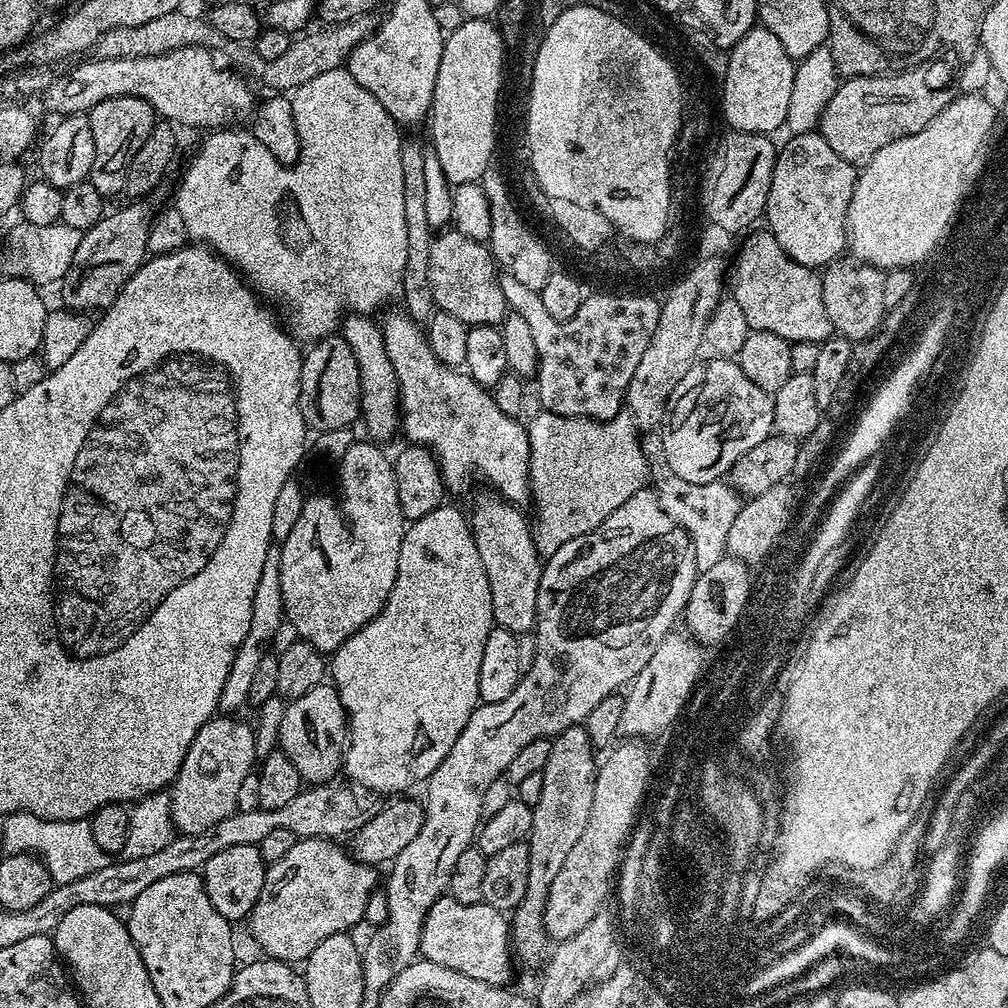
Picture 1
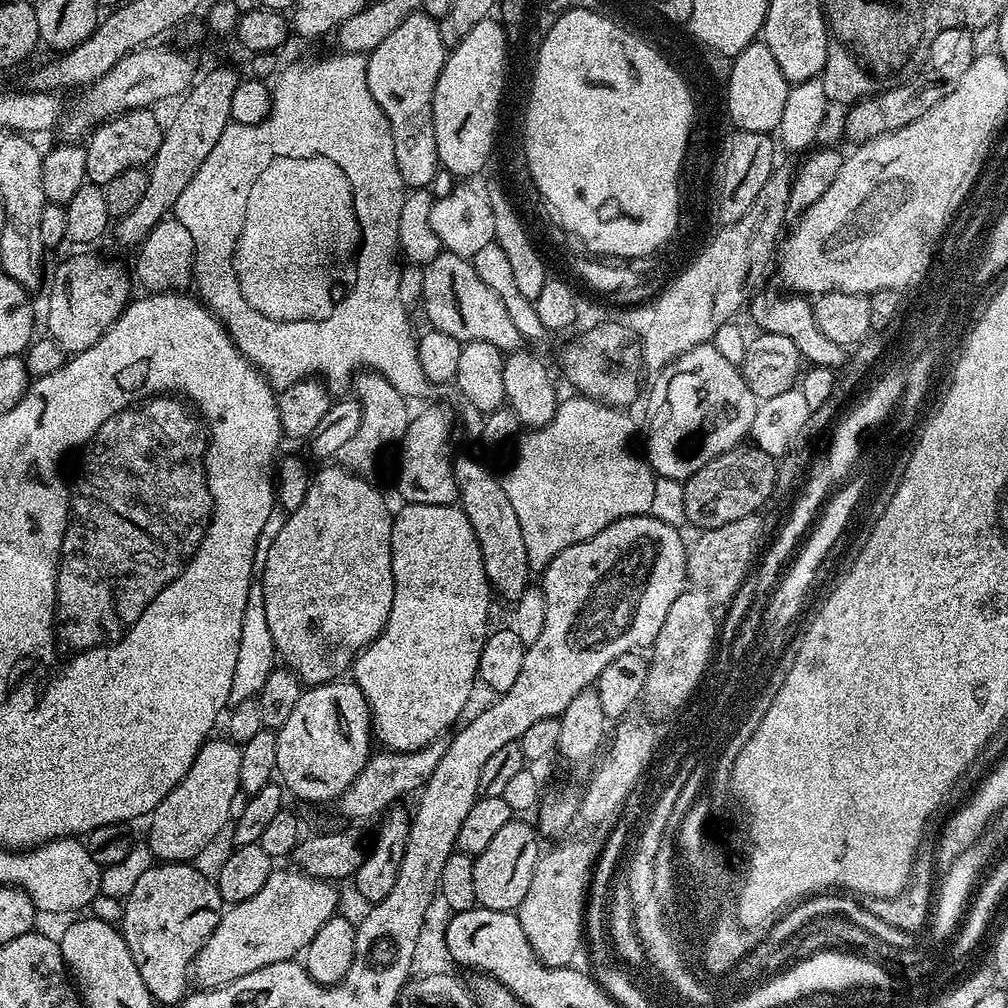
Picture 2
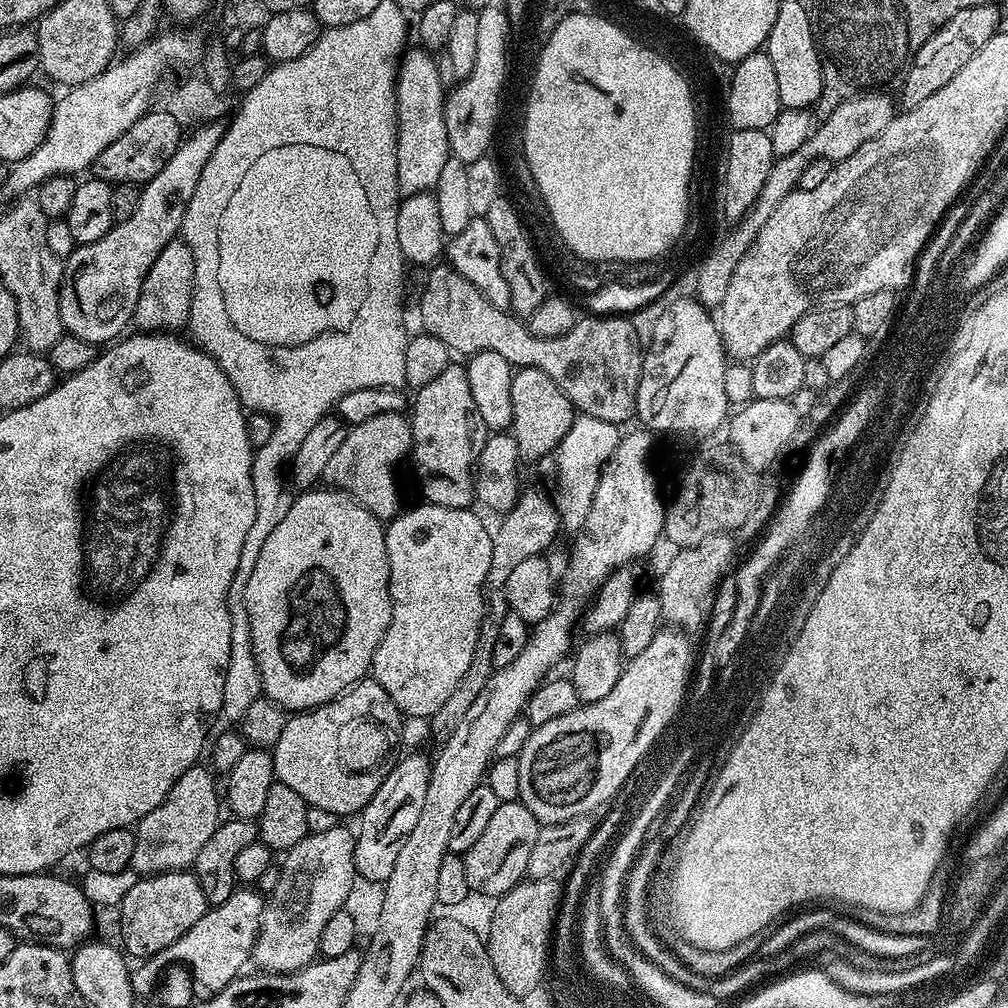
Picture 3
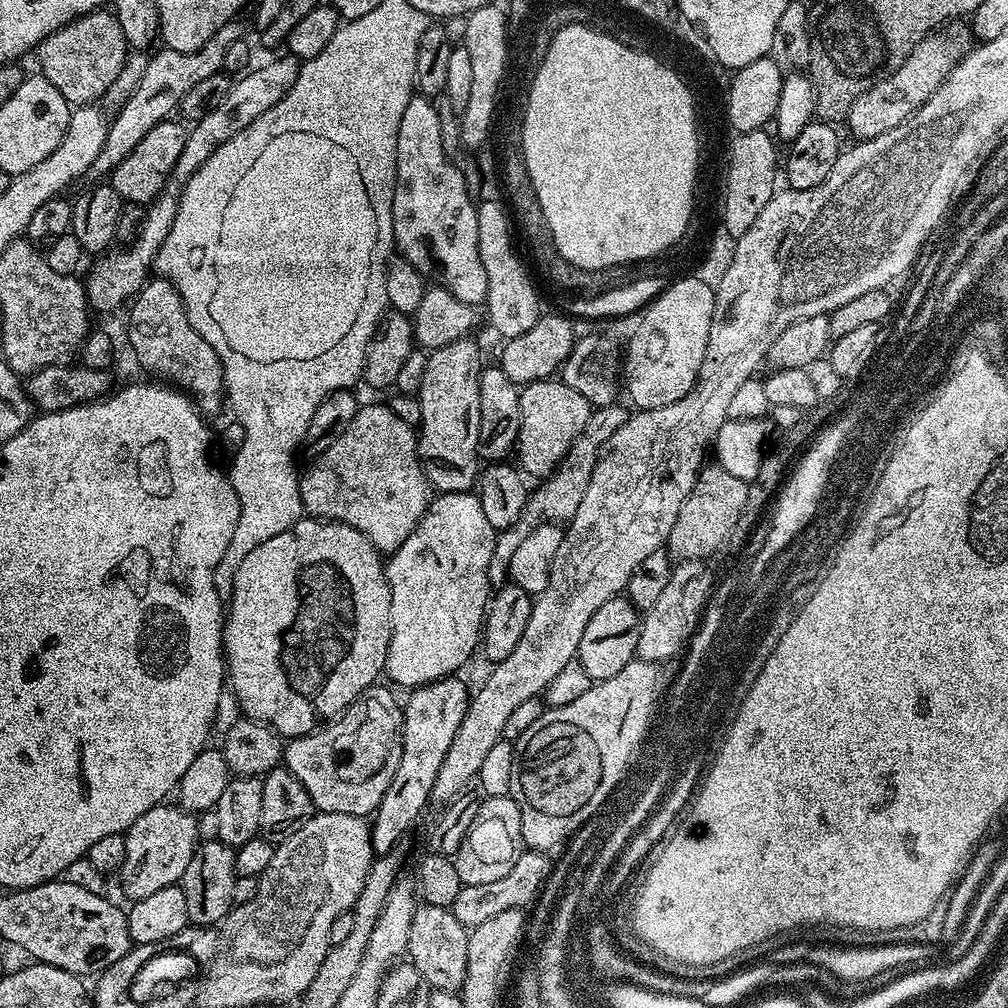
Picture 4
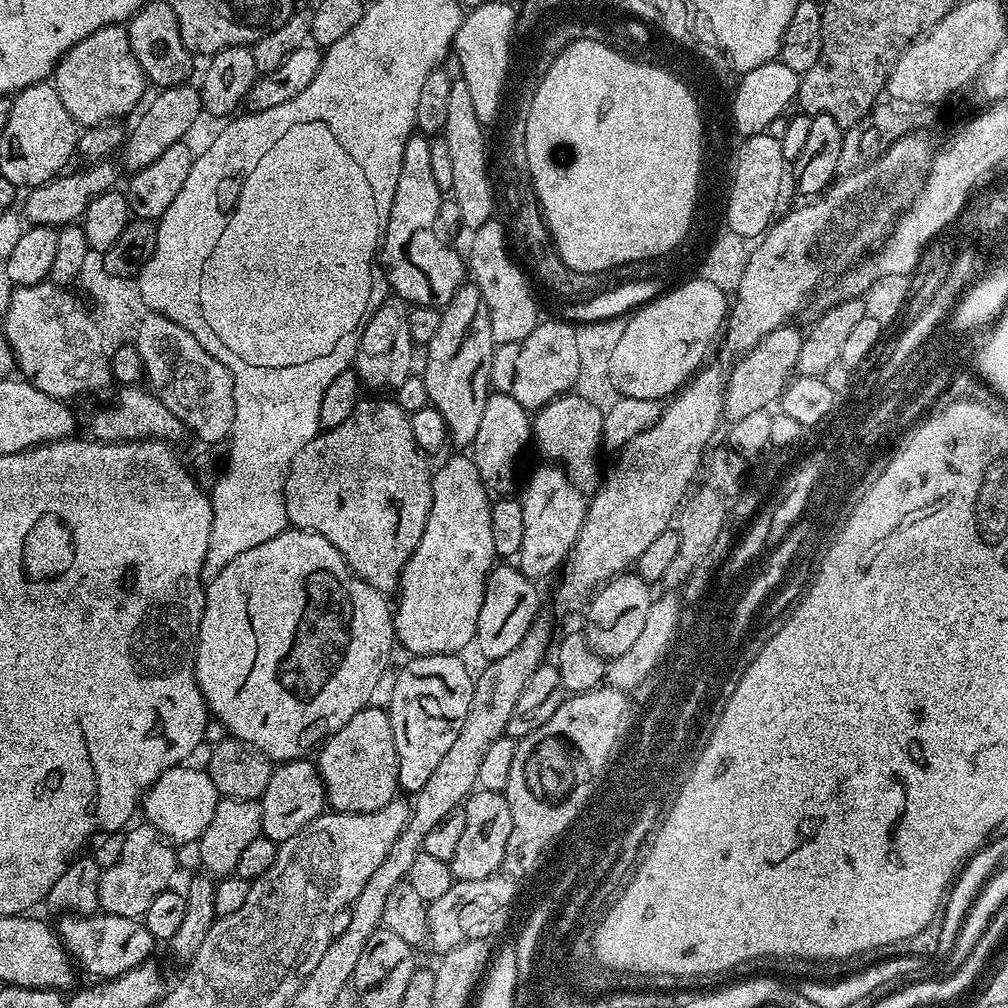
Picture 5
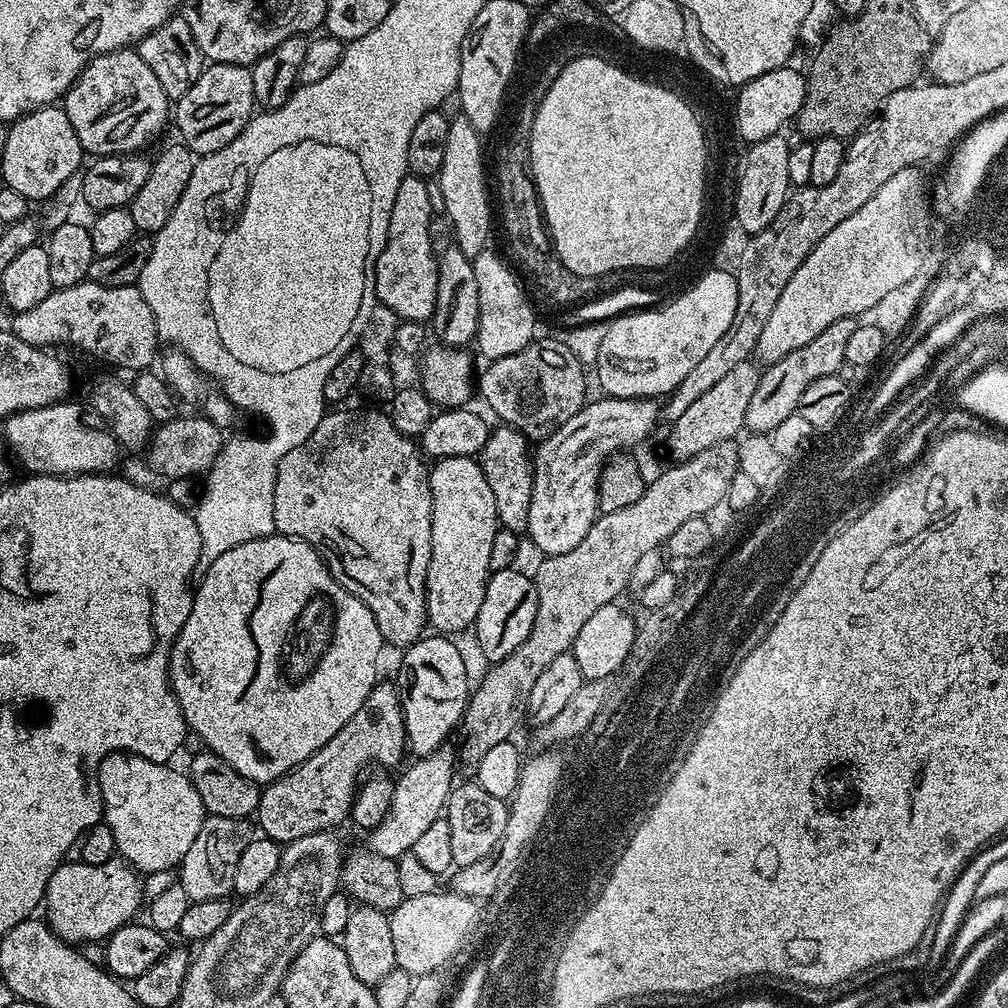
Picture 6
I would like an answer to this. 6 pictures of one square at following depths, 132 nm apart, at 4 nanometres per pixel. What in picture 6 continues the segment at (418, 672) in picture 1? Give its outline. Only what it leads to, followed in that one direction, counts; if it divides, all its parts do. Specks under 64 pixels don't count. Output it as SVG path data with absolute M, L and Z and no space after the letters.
M473 457L466 458L446 458L437 460L431 465L428 474L428 485L432 491L432 545L430 546L430 566L426 570L426 602L428 603L428 624L437 633L456 634L463 628L471 629L478 618L478 610L482 610L482 598L486 594L488 577L492 572L490 566L490 546L494 546L494 534L498 531L498 521L496 518L496 507L494 506L494 494L490 491L490 485L486 483L486 474L482 474L479 463Z

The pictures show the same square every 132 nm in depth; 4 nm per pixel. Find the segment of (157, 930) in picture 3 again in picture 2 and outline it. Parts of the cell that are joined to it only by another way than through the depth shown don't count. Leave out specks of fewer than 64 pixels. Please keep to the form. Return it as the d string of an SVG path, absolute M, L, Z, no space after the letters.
M156 862L138 878L134 890L123 901L124 924L122 931L124 941L130 950L130 958L134 958L134 966L138 966L138 974L142 974L142 982L146 982L146 990L150 990L153 1001L157 1005L179 1005L188 988L188 967L200 955L200 950L211 932L218 926L221 913L226 905L218 894L216 881L211 875L203 876L192 862Z

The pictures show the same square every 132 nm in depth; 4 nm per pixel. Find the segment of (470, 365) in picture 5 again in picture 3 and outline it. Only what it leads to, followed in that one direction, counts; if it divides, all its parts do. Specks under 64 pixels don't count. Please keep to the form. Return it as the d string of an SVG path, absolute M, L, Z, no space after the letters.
M456 362L449 363L446 370L442 370L442 374L438 374L438 378L434 378L434 382L430 382L430 386L422 386L416 393L410 404L410 423L412 425L412 446L410 449L410 464L412 460L412 468L416 471L416 480L420 483L420 492L425 501L438 506L450 506L451 508L472 508L474 504L474 469L476 467L476 455L480 453L480 446L486 439L486 429L482 418L478 414L478 410L474 406L474 397L470 394L470 382L468 381L467 367L456 365Z

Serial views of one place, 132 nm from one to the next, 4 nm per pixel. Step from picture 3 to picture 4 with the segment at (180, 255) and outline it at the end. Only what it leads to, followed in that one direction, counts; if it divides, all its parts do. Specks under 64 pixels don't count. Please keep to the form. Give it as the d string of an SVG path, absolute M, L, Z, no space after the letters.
M152 278L136 293L128 311L128 342L139 362L149 375L172 383L197 400L203 415L211 416L224 406L224 367L217 352L192 326L178 290L168 280Z

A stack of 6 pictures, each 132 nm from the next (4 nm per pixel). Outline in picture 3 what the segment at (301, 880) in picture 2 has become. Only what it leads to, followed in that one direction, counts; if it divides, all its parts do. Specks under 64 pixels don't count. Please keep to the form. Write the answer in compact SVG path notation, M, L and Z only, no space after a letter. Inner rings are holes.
M250 888L237 889L226 902L213 905L206 915L200 918L178 942L167 947L166 951L174 953L187 965L193 966L193 963L198 971L206 972L196 980L201 991L203 988L206 994L218 993L236 979L243 971L244 964L249 963L260 930L265 903L261 893ZM207 957L209 961L205 960Z

